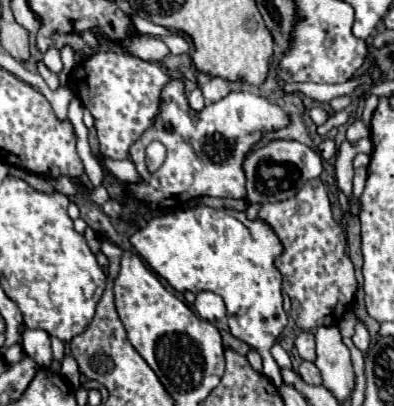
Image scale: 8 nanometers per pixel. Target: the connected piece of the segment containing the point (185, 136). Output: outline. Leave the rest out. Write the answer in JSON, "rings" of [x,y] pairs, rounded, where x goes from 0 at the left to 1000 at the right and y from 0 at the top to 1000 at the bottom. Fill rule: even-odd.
{"rings":[[[444,187],[419,207],[409,227],[409,261],[393,300],[327,369],[327,394],[343,404],[363,448],[307,448],[307,458],[327,483],[368,498],[383,517],[429,507],[434,493],[464,502],[485,488],[525,478],[561,488],[622,488],[622,433],[612,414],[617,384],[657,350],[673,325],[708,320],[728,305],[734,291],[703,256],[688,256],[683,246],[632,222],[581,227],[556,251],[525,256],[520,271],[495,276],[475,251],[470,187]],[[388,345],[404,345],[424,365],[424,389],[398,429],[378,429],[368,414],[368,365]]]}

